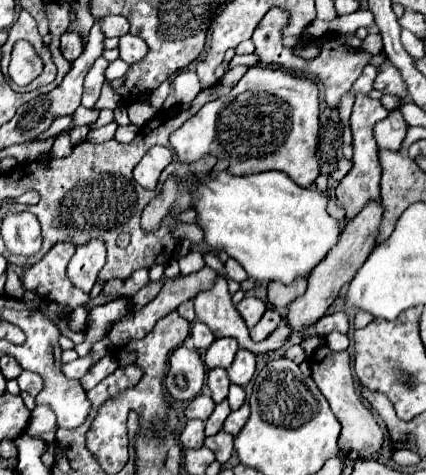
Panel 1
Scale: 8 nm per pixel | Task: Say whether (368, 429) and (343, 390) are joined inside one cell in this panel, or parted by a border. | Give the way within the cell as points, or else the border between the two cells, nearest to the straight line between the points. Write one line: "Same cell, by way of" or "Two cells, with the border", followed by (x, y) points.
Same cell, by way of (351, 409)

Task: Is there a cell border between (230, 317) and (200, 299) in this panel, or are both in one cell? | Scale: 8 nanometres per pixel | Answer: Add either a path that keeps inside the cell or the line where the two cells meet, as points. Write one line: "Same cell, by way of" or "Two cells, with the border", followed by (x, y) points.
Same cell, by way of (208, 318)

